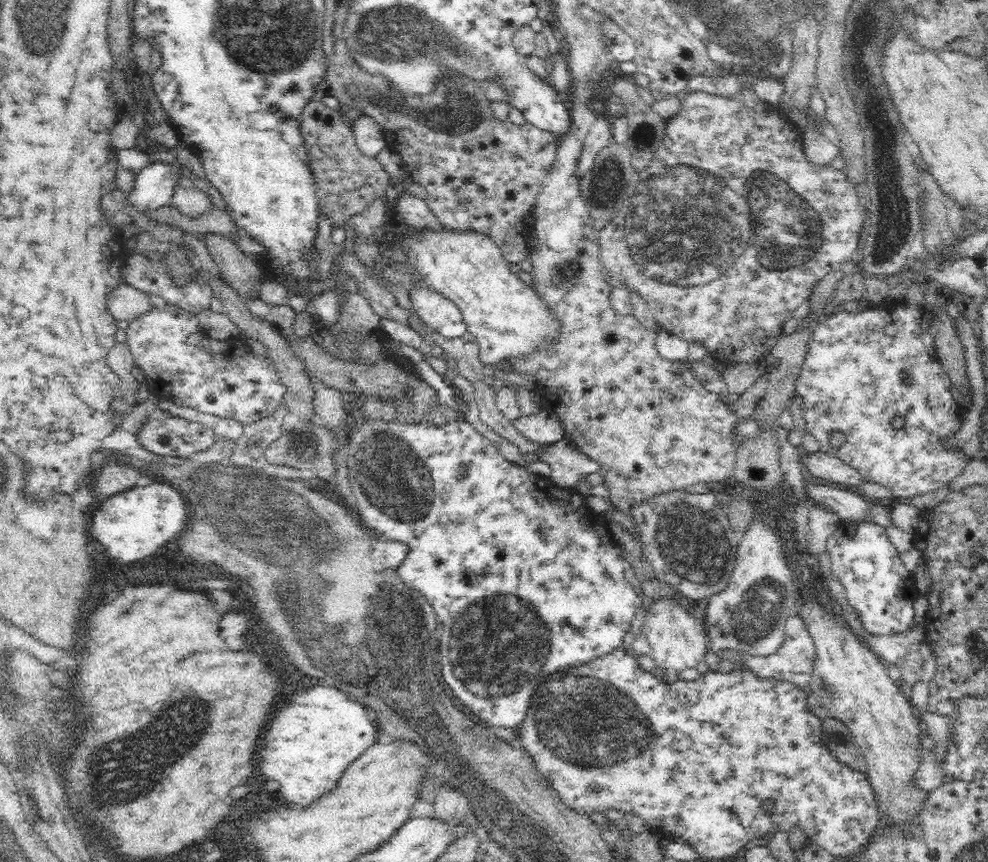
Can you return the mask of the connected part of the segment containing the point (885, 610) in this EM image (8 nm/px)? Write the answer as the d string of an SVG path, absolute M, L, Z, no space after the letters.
M870 521L862 523L842 522L828 538L827 552L831 558L832 573L844 586L847 602L860 617L864 634L896 636L896 634L908 632L916 626L915 612L912 606L920 593L915 587L915 575L904 566L896 547L890 543L883 526Z

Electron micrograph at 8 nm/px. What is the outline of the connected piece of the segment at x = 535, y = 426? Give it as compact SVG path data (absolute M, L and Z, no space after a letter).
M542 407L536 414L526 416L519 414L514 421L513 427L520 431L520 434L529 442L548 445L565 438L562 421L546 408Z

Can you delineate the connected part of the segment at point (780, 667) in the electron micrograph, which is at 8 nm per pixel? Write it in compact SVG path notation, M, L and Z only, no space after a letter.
M799 615L790 616L788 619L786 619L785 640L782 647L775 654L761 656L750 655L744 652L744 654L740 655L744 656L742 660L744 660L745 668L750 669L760 679L781 679L796 684L802 688L808 688L810 686L810 682L812 682L814 660L816 660L816 648L812 637L810 637L810 632L808 629L806 629L806 623L804 623L804 620L802 620L802 617Z

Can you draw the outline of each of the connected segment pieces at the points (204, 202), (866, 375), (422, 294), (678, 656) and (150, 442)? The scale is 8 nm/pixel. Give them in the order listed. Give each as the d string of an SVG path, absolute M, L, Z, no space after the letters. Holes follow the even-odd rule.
M180 176L176 182L177 185L174 186L173 197L171 198L173 207L184 215L194 218L200 217L211 210L213 202L211 202L208 194L193 186L183 176Z
M882 299L880 302L872 304L872 308L864 307L864 310L858 313L848 312L844 308L839 307L836 310L831 310L812 329L812 338L808 342L801 372L795 382L795 394L800 394L803 398L801 412L806 421L807 432L820 441L820 450L822 452L829 452L832 449L830 445L830 434L832 432L841 432L845 436L845 442L838 449L834 450L835 455L842 462L858 470L864 481L877 482L882 486L886 486L886 488L890 488L890 492L892 492L894 498L898 499L901 497L914 497L917 499L920 495L926 494L927 492L934 492L934 490L942 488L944 485L951 484L954 478L962 474L962 468L966 468L968 460L963 460L960 451L954 451L954 449L948 449L948 447L942 445L942 442L950 434L958 432L961 428L961 406L952 397L952 392L948 388L951 384L951 378L944 368L942 368L942 363L935 353L935 326L932 310L929 305L926 303L912 304L911 302L907 302L907 299L898 299L894 302ZM896 416L904 418L904 426L900 430L896 430L892 425L892 420Z
M416 285L409 291L409 298L418 316L426 322L426 326L448 339L462 336L467 326L460 309L443 294Z
M671 597L658 598L650 605L641 631L650 643L650 656L662 671L681 673L686 668L695 667L704 660L710 648L706 640L708 630L705 620L695 618L681 602Z
M157 408L150 412L146 424L142 426L142 429L135 436L140 444L143 444L150 452L160 454L160 456L200 454L200 452L206 451L219 440L219 436L212 429L203 426L200 422L188 423L180 417L172 417Z

